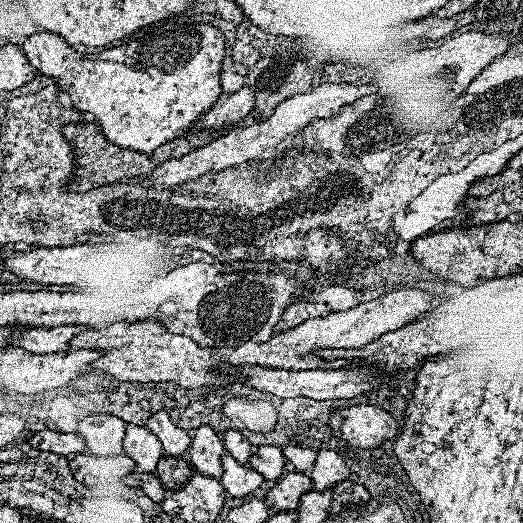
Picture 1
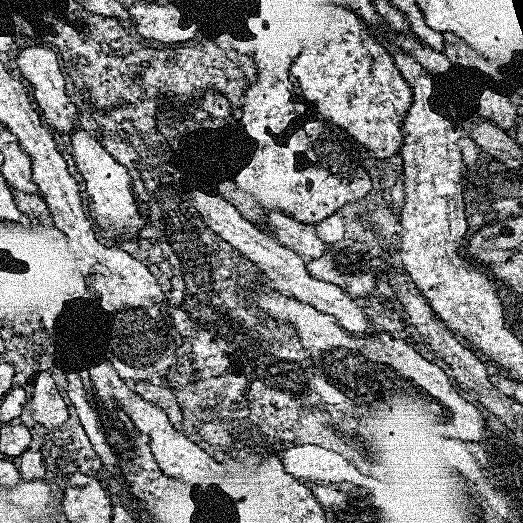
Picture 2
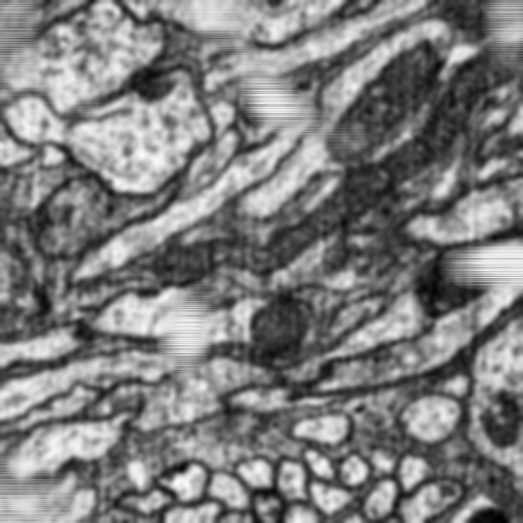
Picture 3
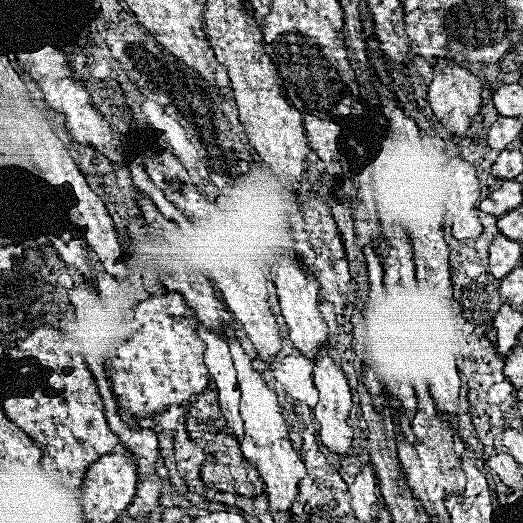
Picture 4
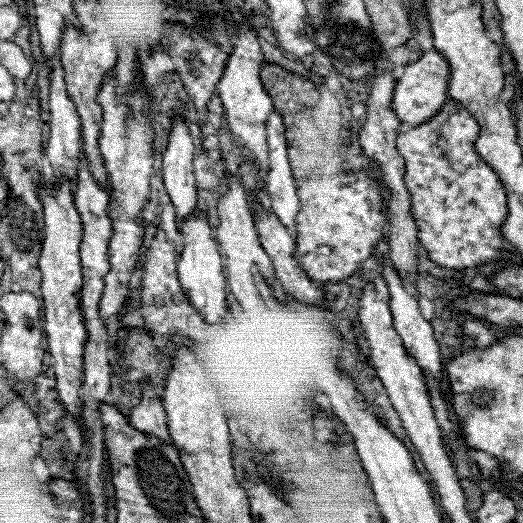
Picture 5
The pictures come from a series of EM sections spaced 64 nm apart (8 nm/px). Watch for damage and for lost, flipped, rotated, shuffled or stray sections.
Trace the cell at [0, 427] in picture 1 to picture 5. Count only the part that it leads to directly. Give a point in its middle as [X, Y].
[0, 82]

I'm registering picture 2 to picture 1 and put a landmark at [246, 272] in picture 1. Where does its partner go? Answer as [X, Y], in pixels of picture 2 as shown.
[172, 330]

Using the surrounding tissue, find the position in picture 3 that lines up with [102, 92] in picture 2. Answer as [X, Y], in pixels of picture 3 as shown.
[34, 301]

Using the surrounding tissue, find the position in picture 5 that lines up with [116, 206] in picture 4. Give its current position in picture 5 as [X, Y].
[367, 375]

